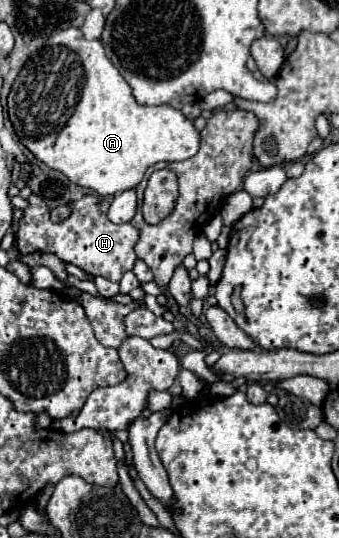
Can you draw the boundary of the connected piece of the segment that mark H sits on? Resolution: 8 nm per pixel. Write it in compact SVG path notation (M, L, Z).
M32 195L28 199L28 209L24 209L24 217L20 219L20 229L16 235L16 245L20 253L34 253L34 251L46 251L56 253L64 263L74 263L82 271L90 275L102 275L110 281L120 281L126 271L134 267L138 261L138 255L134 253L134 245L138 241L138 229L130 223L112 223L106 217L108 201L100 195L84 195L70 203L72 213L62 223L52 223L48 215L46 203Z

